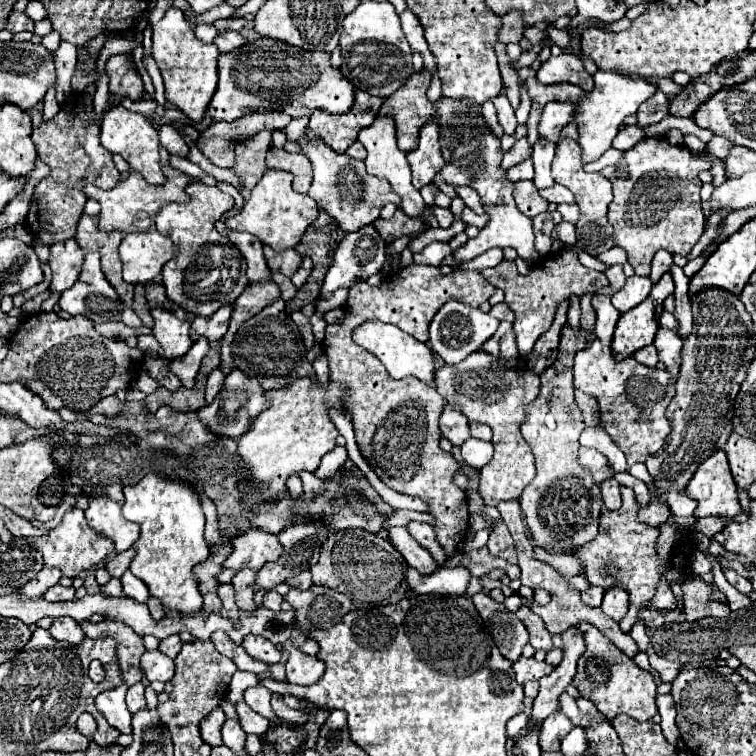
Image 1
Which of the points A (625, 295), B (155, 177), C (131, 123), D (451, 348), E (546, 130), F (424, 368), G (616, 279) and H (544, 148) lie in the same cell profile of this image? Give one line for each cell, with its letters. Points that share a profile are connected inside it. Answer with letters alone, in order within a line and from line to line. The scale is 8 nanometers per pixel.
A
B C
D
E
F
G
H

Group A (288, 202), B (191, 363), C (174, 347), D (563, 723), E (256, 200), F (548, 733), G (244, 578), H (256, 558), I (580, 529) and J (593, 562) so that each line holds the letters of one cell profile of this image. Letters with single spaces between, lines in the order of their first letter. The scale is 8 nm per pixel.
A E
B
C
D F
G
H
I
J

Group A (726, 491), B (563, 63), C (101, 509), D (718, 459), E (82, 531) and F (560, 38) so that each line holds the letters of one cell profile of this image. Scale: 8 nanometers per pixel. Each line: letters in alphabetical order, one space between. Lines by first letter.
A D
B
C
E
F

